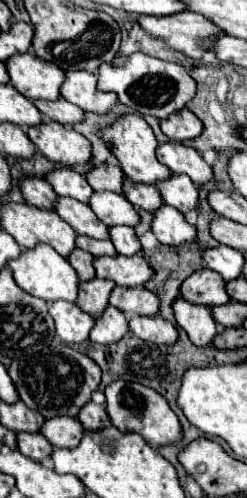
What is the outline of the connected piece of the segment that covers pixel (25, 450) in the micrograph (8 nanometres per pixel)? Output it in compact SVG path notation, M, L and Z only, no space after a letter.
M19 433L17 445L25 457L29 457L37 463L47 463L53 453L51 443L41 433Z

